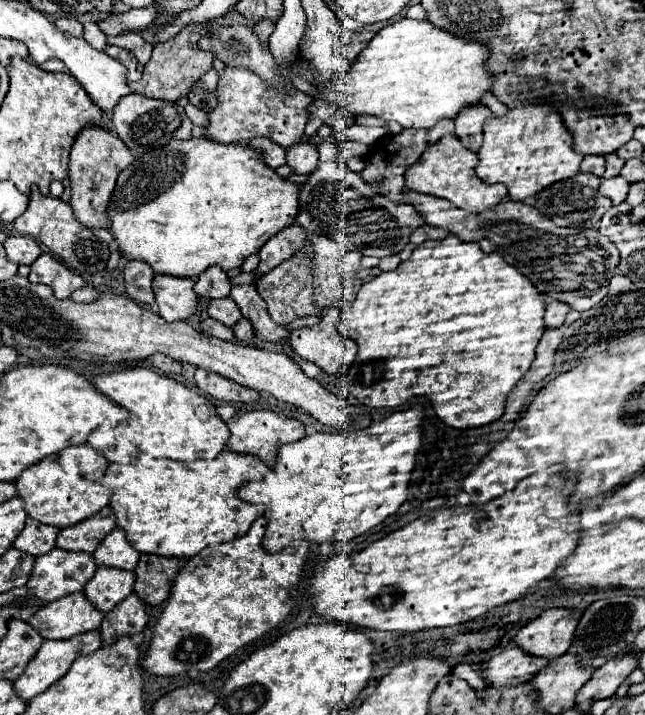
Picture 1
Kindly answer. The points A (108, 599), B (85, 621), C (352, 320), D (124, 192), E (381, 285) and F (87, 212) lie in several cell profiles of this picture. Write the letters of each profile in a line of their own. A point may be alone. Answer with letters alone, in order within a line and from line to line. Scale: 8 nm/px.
A
B
C E
D
F

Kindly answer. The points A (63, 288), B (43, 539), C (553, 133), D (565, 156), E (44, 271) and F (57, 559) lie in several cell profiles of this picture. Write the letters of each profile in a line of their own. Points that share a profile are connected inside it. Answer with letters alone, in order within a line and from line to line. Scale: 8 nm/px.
A E
B
C D
F

